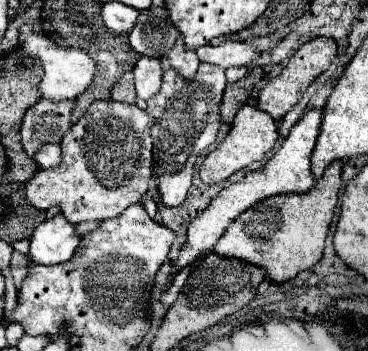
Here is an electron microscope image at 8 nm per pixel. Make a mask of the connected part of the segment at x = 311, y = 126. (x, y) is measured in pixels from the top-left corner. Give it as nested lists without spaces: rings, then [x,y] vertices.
[[[320,109],[308,111],[302,117],[302,121],[298,121],[298,125],[294,125],[290,129],[290,135],[286,137],[284,145],[274,153],[274,157],[264,167],[250,171],[242,181],[232,183],[230,187],[222,189],[218,193],[218,197],[190,223],[188,241],[186,241],[184,249],[180,251],[180,257],[178,257],[172,273],[178,273],[188,263],[208,255],[214,249],[216,241],[226,231],[226,227],[240,213],[244,213],[248,207],[252,207],[260,199],[266,199],[266,197],[272,197],[272,195],[280,195],[280,193],[306,193],[306,191],[310,191],[314,187],[314,183],[316,183],[316,179],[312,175],[312,169],[310,169],[310,155],[312,155],[312,149],[316,145],[318,133],[320,133],[320,125],[322,125],[322,111]]]

